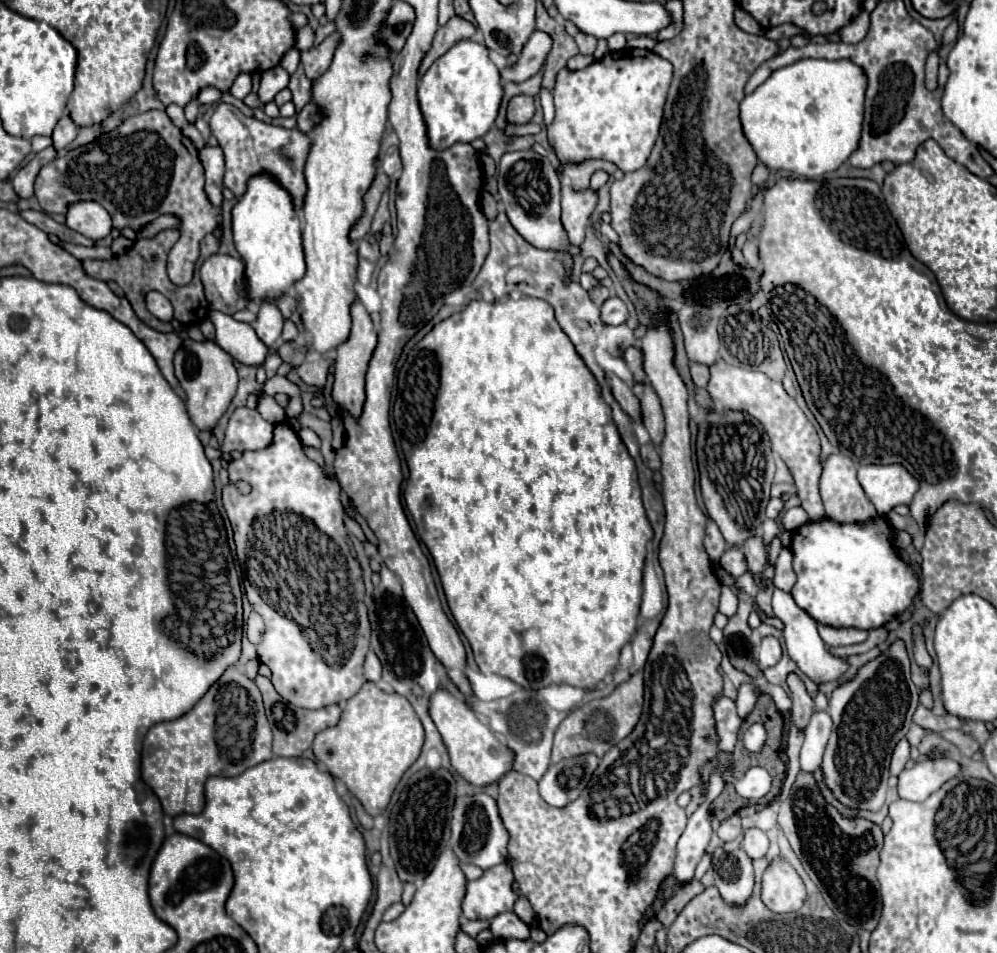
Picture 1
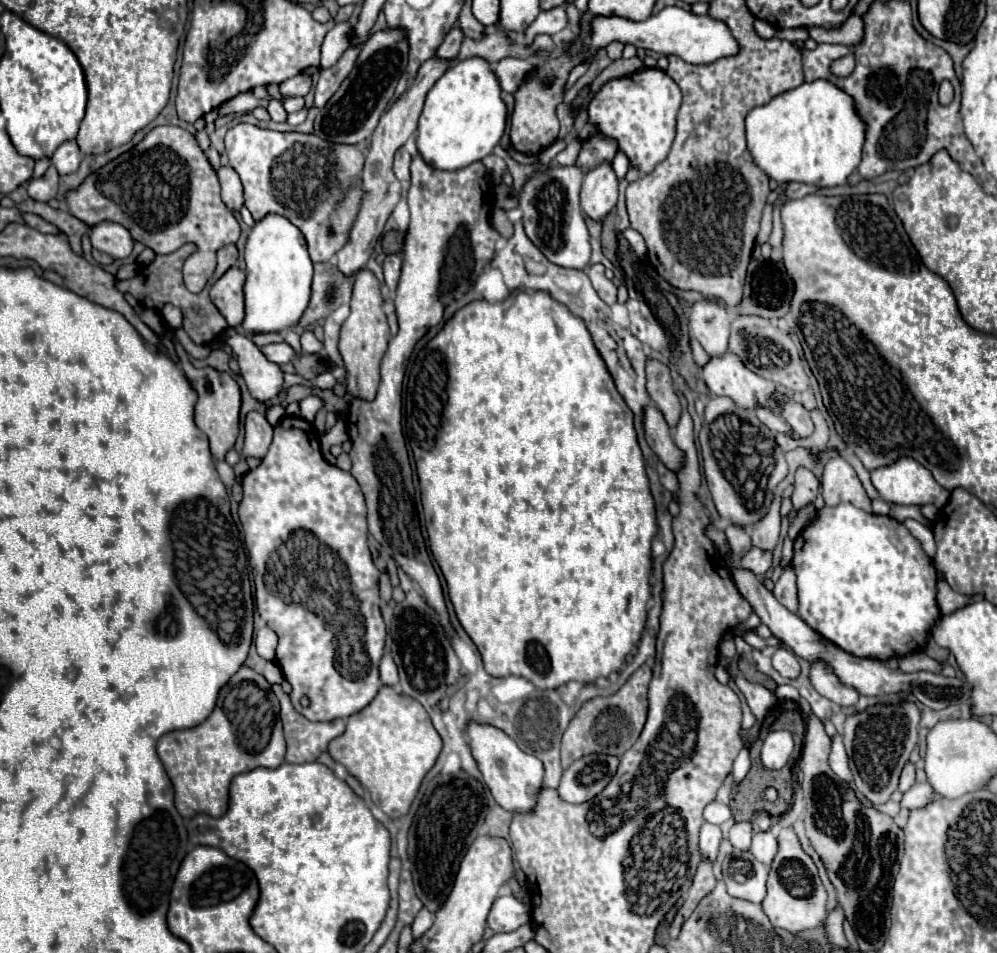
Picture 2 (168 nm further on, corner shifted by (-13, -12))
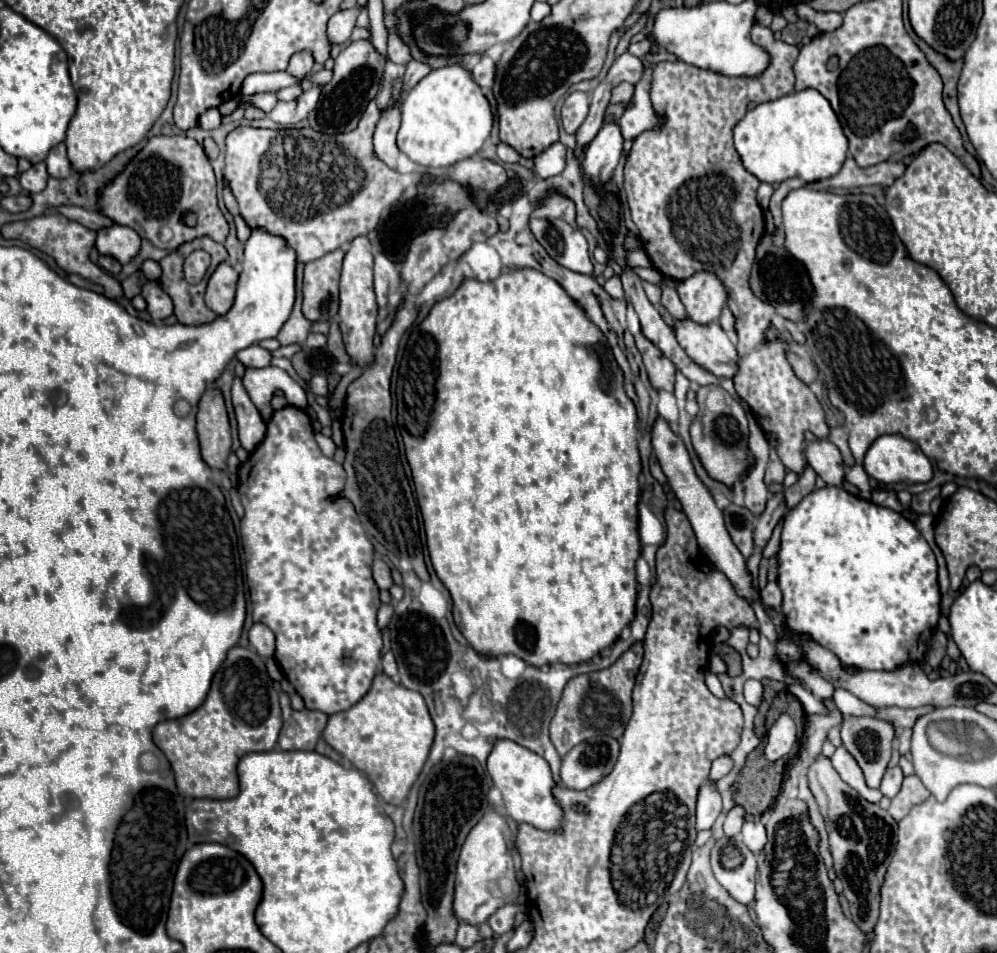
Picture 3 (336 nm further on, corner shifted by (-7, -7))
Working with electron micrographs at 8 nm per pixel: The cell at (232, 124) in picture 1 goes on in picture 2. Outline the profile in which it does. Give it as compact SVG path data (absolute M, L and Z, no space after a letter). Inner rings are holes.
M236 124L226 134L226 154L230 158L230 166L238 172L242 180L246 208L250 210L256 222L268 214L286 216L286 220L290 220L304 234L312 262L328 262L348 242L350 228L356 220L364 196L360 178L364 166L364 146L330 144L328 140L322 140L320 136L314 134L274 132L252 124ZM284 152L288 152L288 162L280 164Z

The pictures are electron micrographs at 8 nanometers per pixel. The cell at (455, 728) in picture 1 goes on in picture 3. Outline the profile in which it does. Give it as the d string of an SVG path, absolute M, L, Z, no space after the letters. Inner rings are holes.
M496 739L488 761L488 775L492 777L494 787L498 787L504 795L504 807L508 815L518 823L532 823L542 831L558 831L560 829L560 807L552 797L552 787L556 785L552 773L548 771L548 763L534 751L510 741L510 739Z

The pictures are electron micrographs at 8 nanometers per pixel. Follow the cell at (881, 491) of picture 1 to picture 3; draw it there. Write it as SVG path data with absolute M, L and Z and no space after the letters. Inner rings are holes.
M882 435L880 439L876 439L864 457L864 467L872 479L884 485L894 485L894 483L914 485L914 483L928 483L932 479L930 459L920 451L916 443L900 435Z

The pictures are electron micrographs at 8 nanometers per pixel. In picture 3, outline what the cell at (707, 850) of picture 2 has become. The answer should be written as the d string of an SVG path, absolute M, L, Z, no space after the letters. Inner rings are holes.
M708 781L706 785L700 787L698 793L698 811L696 811L696 829L704 831L704 829L712 829L716 817L720 815L722 809L722 799L716 793L716 787Z

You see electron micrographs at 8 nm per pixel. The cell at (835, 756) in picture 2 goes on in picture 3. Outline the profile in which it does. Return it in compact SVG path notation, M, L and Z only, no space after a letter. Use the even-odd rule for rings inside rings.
M836 747L830 761L832 761L832 767L838 771L838 775L842 777L842 781L846 781L850 787L854 787L864 799L868 799L870 803L878 803L882 799L880 791L866 787L858 763L852 759L852 755L848 755L848 751L844 747Z

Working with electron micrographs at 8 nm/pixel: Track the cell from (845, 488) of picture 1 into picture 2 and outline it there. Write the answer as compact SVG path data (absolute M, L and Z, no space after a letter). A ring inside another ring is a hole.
M840 456L830 458L824 466L822 494L828 506L850 502L866 512L872 512L870 498L866 496L854 468Z

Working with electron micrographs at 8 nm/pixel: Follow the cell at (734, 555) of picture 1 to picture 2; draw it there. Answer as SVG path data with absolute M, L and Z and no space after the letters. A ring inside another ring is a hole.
M752 548L744 558L742 558L742 568L752 570L756 576L764 576L766 570L772 564L772 552L762 552L760 548Z

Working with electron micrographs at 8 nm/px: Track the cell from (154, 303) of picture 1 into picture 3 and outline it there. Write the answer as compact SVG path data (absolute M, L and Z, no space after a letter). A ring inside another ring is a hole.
M148 281L148 283L142 287L142 297L144 297L146 303L148 303L148 313L152 315L152 319L162 321L162 319L166 319L166 317L170 317L170 315L174 313L172 299L160 289L158 283Z

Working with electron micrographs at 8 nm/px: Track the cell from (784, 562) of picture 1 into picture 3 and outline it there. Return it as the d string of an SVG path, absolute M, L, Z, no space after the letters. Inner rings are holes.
M776 581L768 583L768 585L760 591L760 595L762 595L762 603L764 603L764 605L774 607L774 609L780 609L780 607L782 607L782 591L780 591L780 587L778 587Z

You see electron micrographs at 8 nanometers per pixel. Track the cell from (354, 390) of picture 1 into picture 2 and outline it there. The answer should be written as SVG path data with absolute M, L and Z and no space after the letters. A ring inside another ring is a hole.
M360 268L356 272L354 288L352 288L352 300L350 300L350 316L342 324L340 330L340 354L344 358L348 376L346 376L346 386L352 396L364 398L364 400L374 400L378 382L380 382L380 360L386 352L388 346L388 322L386 314L382 310L382 292L380 292L380 282L376 276Z

